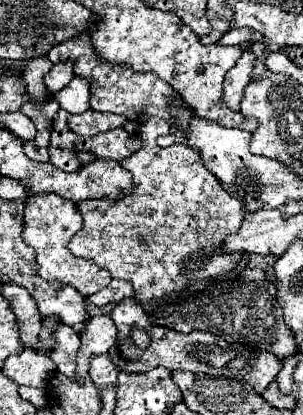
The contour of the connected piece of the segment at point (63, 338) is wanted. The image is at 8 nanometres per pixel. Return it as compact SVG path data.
M60 323L58 331L54 331L54 351L50 359L56 363L56 371L64 373L70 379L76 379L76 353L80 349L80 337L76 331L64 323Z

